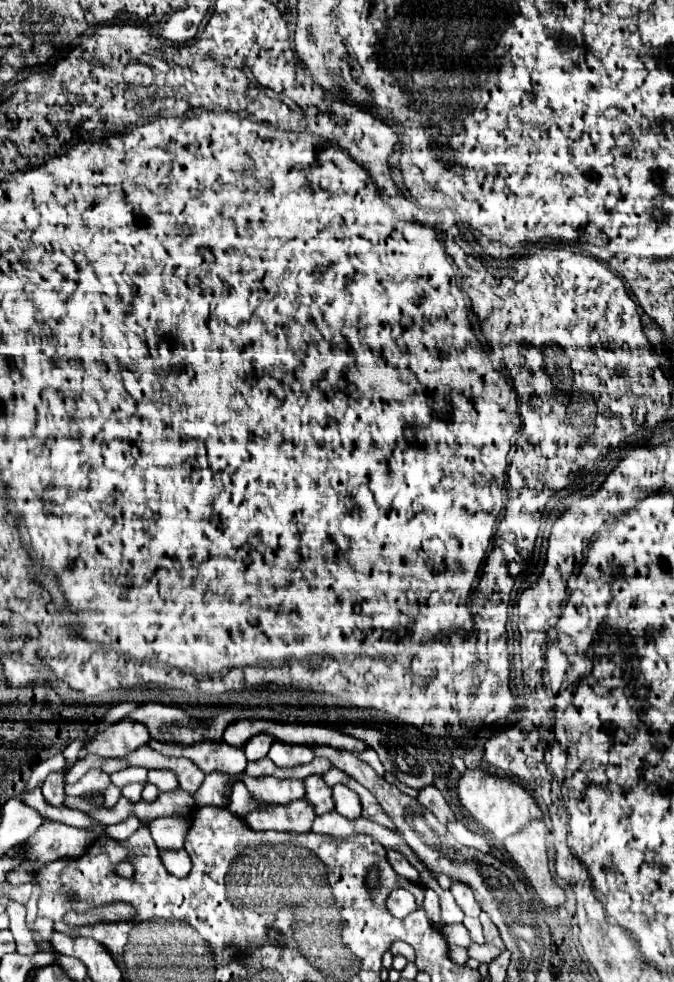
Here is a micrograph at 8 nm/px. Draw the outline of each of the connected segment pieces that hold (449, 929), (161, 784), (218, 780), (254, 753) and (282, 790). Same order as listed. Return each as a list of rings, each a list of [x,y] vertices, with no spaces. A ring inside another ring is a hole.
[[[451,924],[451,926],[443,926],[441,928],[441,934],[449,940],[449,944],[453,946],[463,946],[467,948],[471,944],[471,938],[469,938],[469,932],[463,924]]]
[[[151,770],[151,772],[149,772],[149,782],[155,784],[161,792],[179,788],[177,778],[175,778],[171,772],[167,772],[167,770]]]
[[[211,772],[207,774],[207,782],[201,784],[201,788],[193,794],[197,806],[217,806],[217,808],[225,808],[227,800],[229,800],[229,790],[227,784],[233,776],[225,772]]]
[[[257,734],[257,736],[253,736],[253,738],[245,744],[245,748],[243,748],[247,760],[253,762],[253,760],[261,760],[261,758],[265,758],[273,742],[275,742],[275,738],[269,736],[269,734]]]
[[[243,776],[243,784],[253,796],[261,796],[261,800],[269,800],[269,804],[289,804],[305,796],[305,786],[301,780],[279,780],[279,778],[251,778]]]

